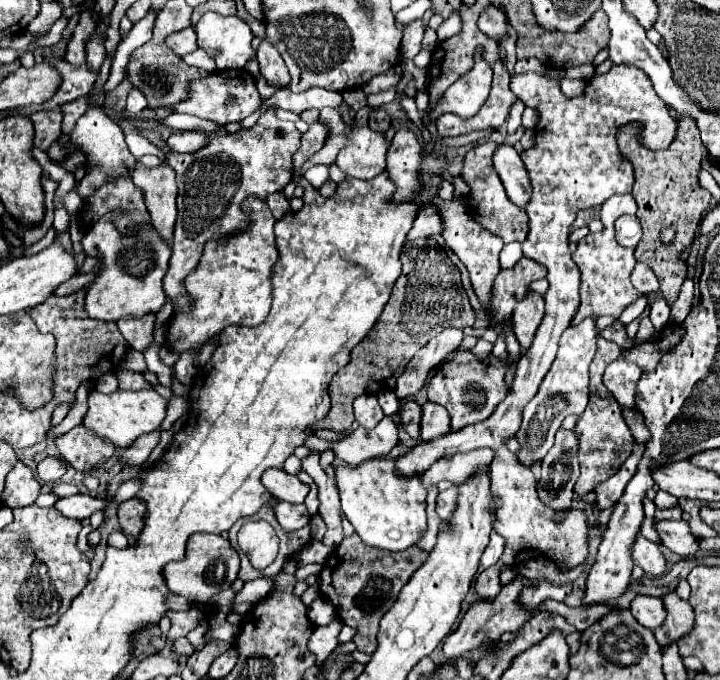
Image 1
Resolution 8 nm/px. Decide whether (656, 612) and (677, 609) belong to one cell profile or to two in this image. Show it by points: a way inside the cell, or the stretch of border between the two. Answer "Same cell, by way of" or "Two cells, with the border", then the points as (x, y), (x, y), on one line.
Two cells, with the border (653, 630), (657, 629), (658, 627), (661, 627), (665, 623), (667, 617), (666, 606), (664, 605), (662, 598)

